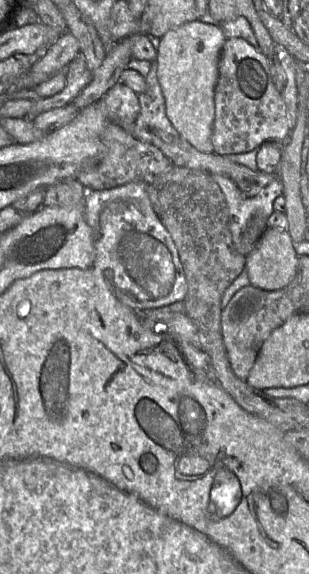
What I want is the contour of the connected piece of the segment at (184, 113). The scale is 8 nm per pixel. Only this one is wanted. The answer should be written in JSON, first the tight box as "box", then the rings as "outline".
{"box":[156,20,226,153],"outline":[[[194,20],[168,30],[159,38],[156,49],[157,78],[164,95],[166,115],[179,135],[204,153],[214,152],[211,139],[215,118],[214,94],[226,39],[218,25]]]}

